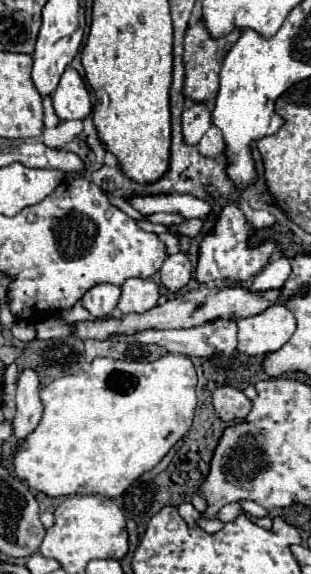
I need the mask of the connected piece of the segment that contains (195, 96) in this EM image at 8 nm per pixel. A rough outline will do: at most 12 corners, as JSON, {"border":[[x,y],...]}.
{"border":[[204,21],[184,37],[184,95],[214,105],[218,73],[240,31],[210,37]]}

